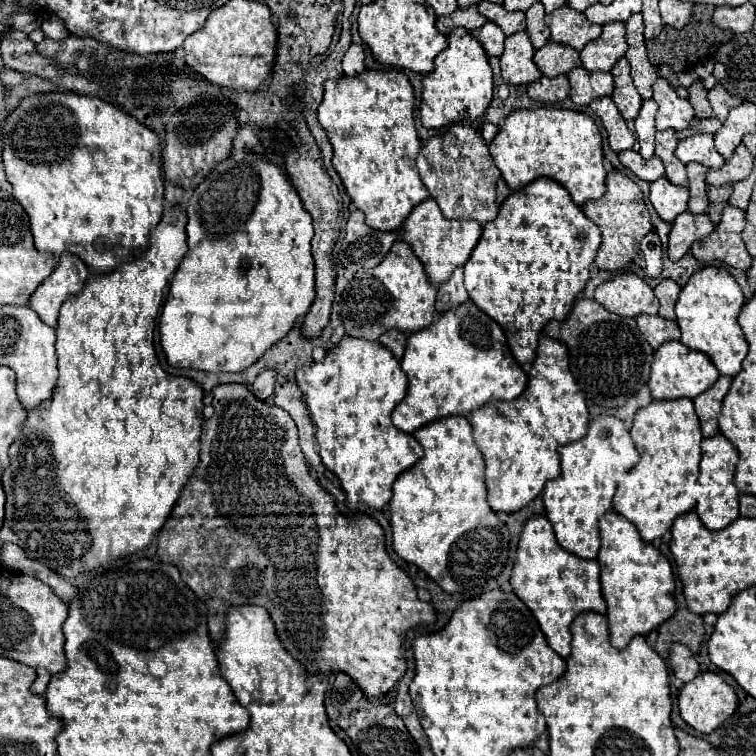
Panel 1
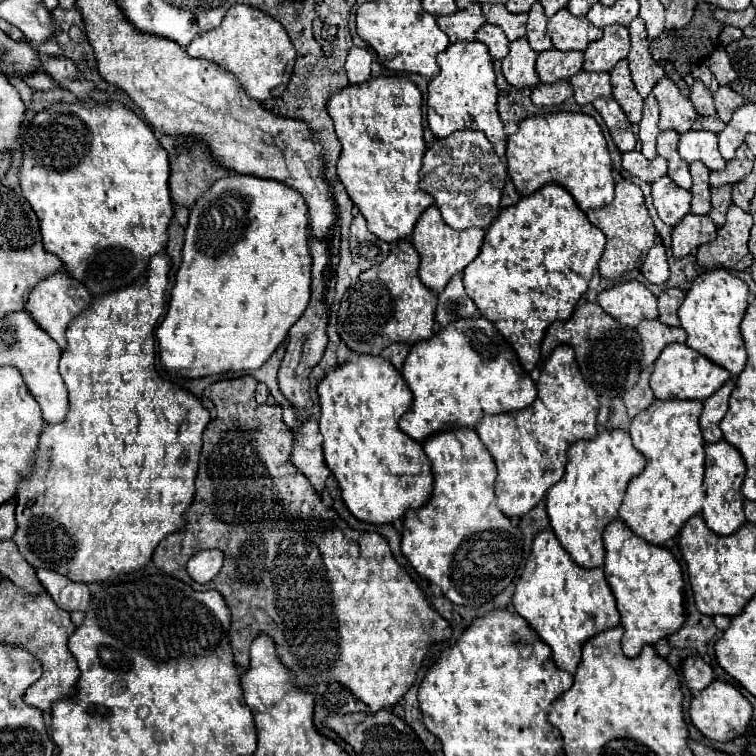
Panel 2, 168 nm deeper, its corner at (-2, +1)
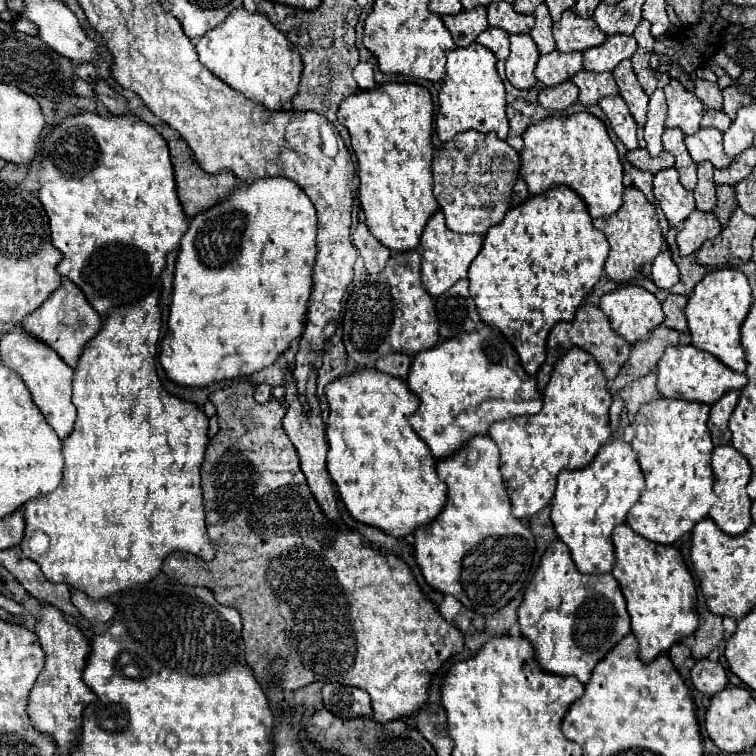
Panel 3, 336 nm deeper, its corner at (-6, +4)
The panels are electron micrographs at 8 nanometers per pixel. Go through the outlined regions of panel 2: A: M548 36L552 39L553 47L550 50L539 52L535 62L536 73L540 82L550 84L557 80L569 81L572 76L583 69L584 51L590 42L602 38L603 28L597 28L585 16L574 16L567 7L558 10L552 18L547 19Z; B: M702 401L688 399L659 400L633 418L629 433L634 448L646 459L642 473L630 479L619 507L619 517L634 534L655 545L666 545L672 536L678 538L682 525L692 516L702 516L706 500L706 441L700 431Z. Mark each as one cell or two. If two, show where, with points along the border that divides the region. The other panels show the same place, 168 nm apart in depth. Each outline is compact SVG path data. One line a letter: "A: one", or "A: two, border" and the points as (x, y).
A: two, border (552, 47), (564, 51), (575, 49), (583, 52)
B: one

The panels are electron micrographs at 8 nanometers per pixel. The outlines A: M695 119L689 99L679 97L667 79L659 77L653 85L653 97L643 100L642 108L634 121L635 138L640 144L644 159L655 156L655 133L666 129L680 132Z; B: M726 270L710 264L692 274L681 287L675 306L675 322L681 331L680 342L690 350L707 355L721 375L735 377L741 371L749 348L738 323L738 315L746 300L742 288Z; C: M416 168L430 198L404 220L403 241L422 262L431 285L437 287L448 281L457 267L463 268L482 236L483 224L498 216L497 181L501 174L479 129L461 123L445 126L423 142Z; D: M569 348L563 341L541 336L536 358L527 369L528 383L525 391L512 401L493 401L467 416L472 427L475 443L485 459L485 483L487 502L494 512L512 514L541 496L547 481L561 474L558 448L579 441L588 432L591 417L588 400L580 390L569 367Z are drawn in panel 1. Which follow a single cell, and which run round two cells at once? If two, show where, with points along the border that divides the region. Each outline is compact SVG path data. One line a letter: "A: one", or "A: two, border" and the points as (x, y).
A: two, border (651, 99), (658, 106), (654, 118), (654, 127), (657, 130)
B: one
C: two, border (430, 198), (438, 205), (440, 211), (448, 219), (472, 219), (482, 224)
D: one

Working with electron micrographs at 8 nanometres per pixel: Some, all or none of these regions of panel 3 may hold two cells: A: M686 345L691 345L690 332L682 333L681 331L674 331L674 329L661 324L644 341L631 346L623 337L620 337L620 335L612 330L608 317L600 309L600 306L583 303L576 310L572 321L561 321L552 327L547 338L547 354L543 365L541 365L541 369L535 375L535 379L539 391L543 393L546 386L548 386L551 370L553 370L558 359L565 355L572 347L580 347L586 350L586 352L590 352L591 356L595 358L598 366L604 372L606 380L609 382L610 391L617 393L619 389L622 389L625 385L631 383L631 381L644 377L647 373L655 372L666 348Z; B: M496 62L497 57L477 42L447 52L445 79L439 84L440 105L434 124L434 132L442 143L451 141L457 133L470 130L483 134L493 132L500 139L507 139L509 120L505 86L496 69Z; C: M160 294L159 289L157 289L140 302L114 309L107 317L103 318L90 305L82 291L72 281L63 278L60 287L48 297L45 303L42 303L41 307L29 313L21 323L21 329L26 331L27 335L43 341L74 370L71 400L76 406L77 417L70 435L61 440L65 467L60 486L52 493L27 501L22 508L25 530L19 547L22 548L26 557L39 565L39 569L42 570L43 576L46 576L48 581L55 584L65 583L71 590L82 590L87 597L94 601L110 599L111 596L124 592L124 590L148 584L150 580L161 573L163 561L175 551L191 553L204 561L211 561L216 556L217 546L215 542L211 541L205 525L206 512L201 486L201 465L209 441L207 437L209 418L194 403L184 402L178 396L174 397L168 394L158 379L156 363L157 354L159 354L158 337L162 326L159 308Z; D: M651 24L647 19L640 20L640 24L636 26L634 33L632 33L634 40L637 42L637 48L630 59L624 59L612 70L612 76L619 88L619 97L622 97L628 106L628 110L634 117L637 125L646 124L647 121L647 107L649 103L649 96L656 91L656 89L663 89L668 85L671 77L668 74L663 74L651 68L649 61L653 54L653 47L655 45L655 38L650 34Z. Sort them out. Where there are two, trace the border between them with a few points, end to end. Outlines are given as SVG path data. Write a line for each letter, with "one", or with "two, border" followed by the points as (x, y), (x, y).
A: two, border (632, 346), (626, 362), (609, 382)
B: one
C: two, border (103, 318), (100, 330), (83, 347), (74, 370)
D: two, border (630, 59), (633, 73), (640, 87), (648, 96)

